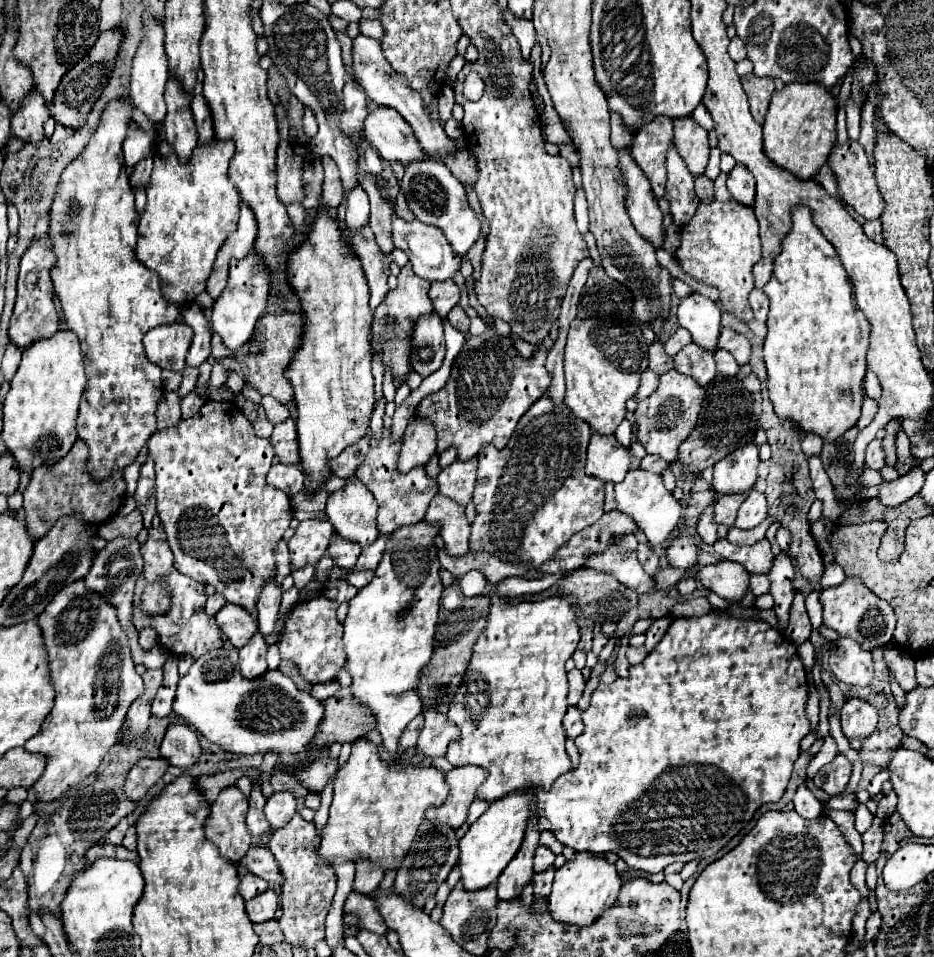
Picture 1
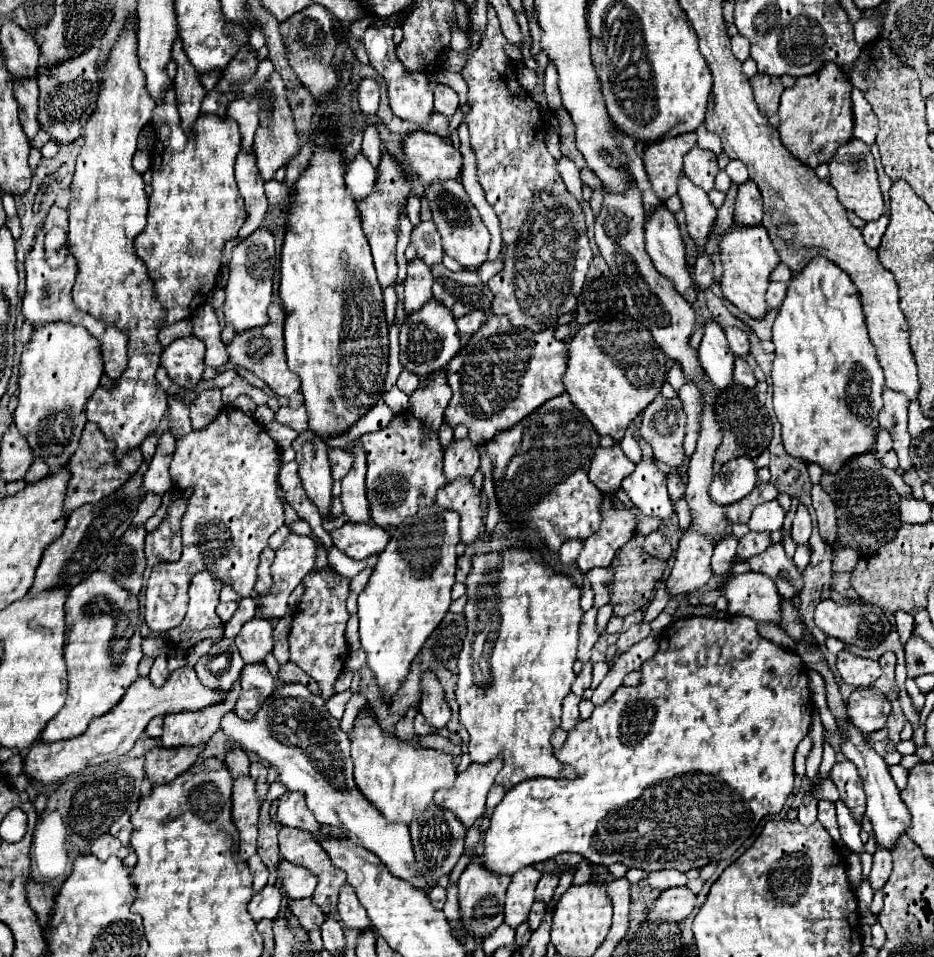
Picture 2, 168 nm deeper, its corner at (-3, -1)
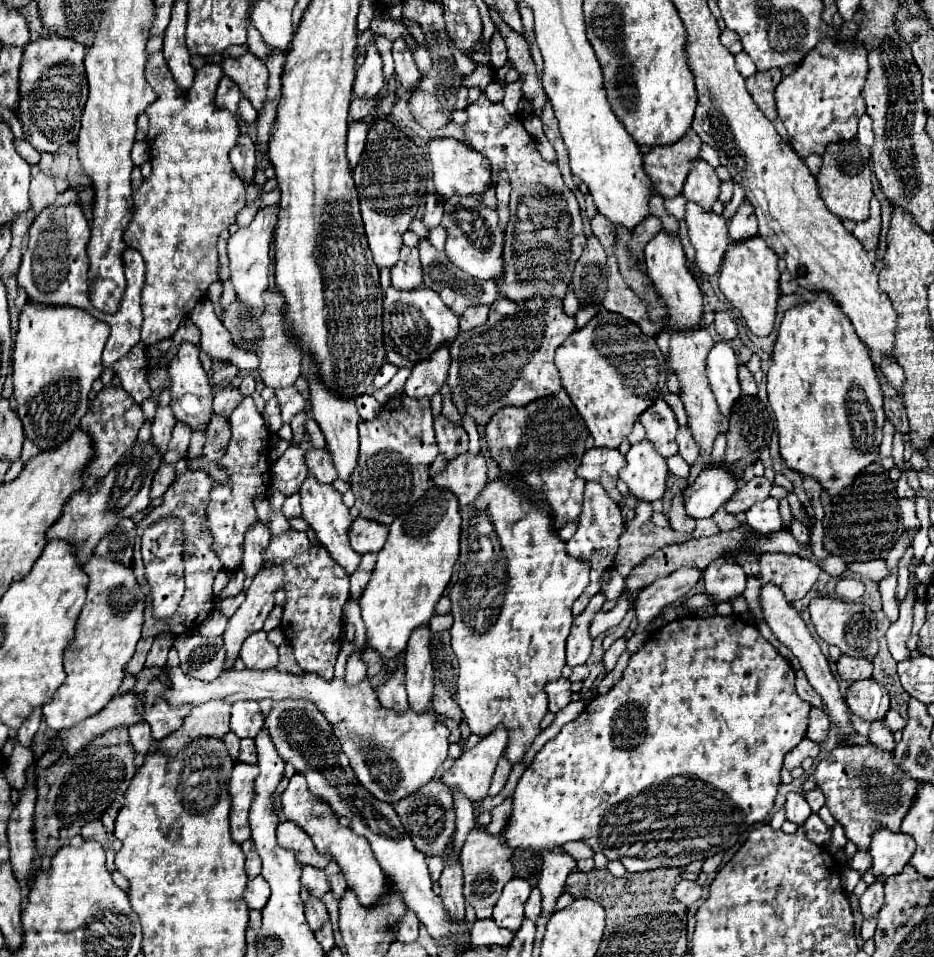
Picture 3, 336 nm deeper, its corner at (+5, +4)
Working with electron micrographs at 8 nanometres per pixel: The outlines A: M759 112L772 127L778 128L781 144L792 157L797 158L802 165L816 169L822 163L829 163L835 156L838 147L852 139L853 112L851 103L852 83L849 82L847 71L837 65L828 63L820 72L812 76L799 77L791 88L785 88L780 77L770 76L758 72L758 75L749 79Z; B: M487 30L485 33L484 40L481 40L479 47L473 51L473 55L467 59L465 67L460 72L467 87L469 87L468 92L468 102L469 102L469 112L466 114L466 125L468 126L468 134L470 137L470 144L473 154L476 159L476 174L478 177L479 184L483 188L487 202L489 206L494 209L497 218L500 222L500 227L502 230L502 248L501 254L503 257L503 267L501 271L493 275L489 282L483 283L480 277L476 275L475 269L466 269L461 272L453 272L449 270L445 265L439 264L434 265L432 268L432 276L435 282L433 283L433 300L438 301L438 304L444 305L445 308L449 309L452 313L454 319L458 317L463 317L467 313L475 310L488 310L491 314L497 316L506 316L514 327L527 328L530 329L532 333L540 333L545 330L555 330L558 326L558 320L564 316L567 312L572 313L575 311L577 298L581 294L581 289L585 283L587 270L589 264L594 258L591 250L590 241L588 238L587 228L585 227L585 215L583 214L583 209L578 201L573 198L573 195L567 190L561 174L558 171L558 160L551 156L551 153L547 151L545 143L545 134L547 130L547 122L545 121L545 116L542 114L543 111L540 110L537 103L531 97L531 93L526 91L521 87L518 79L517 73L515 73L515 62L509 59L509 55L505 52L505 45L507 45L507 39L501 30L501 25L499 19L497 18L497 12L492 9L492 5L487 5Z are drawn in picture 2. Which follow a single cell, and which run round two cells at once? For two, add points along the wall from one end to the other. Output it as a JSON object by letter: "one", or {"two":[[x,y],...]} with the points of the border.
{"A":{"two":[[786,88],[779,97],[777,108],[778,127]]},"B":{"two":[[486,283],[492,293],[489,310]]}}

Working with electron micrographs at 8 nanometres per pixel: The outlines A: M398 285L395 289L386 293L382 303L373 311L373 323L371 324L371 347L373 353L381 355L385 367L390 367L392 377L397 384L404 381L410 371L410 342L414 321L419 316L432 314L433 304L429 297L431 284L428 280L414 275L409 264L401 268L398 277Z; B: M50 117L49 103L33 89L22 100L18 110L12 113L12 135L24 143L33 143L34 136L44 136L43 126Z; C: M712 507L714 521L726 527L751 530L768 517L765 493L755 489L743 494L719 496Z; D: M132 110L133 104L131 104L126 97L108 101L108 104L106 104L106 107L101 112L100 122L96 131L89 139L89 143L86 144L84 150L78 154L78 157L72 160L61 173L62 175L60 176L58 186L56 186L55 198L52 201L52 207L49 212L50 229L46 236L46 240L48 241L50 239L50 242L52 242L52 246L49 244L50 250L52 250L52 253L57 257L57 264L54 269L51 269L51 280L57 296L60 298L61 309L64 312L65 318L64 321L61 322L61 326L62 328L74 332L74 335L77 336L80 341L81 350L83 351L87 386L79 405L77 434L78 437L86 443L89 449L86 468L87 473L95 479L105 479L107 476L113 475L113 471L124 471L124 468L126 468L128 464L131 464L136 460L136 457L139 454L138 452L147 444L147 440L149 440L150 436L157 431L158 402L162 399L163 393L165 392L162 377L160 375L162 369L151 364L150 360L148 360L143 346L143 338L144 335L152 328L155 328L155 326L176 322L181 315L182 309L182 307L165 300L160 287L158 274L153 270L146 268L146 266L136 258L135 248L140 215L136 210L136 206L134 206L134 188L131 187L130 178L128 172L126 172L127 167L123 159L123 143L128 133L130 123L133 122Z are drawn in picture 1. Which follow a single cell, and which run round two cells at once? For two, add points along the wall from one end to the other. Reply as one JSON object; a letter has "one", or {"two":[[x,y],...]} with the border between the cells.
{"A":"one","B":"one","C":{"two":[[749,492],[737,509],[734,525]]},"D":"one"}

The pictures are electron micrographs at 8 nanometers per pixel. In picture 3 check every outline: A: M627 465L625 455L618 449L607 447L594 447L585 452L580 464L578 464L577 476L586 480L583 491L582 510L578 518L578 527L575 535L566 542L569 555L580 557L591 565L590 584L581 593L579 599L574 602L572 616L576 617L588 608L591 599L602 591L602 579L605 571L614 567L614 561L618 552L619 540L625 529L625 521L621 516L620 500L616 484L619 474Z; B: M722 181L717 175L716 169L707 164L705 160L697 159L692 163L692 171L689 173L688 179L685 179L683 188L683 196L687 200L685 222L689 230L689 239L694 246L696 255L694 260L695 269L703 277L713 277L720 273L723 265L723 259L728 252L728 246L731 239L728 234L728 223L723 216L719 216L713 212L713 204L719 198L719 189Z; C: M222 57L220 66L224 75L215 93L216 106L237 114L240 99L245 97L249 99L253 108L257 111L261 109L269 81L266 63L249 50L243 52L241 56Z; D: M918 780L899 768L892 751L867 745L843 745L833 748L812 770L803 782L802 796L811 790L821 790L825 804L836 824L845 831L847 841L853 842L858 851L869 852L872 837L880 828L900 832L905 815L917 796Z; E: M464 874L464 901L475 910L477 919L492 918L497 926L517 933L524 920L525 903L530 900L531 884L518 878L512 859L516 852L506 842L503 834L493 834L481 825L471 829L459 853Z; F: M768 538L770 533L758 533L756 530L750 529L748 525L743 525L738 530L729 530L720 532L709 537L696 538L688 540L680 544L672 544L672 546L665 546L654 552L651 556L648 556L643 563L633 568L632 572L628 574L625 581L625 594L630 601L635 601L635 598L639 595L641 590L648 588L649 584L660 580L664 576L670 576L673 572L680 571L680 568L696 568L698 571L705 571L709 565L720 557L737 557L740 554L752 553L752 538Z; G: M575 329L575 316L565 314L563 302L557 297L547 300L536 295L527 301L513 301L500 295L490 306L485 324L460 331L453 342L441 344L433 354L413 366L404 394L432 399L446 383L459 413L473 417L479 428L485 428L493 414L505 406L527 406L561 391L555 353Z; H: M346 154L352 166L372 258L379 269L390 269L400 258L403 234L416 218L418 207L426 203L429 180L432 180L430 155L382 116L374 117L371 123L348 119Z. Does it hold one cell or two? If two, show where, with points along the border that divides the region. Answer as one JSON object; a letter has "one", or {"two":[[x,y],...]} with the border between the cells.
{"A":{"two":[[586,482],[596,481],[619,503]]},"B":{"two":[[687,201],[696,203],[706,213],[712,211]]},"C":{"two":[[224,75],[236,85],[242,96]]},"D":"one","E":{"two":[[515,877],[502,888],[492,909],[492,917]]},"F":"one","G":{"two":[[449,344],[447,346],[450,364],[445,379],[446,382]]},"H":{"two":[[368,123],[364,148],[360,153],[358,162],[352,167]]}}

